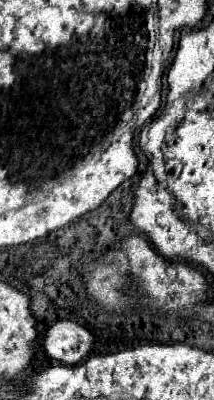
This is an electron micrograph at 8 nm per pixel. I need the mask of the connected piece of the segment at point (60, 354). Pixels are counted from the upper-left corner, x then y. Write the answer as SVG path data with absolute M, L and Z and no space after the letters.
M60 320L52 324L42 340L42 348L54 360L64 364L76 364L84 360L94 346L94 334L70 320Z

